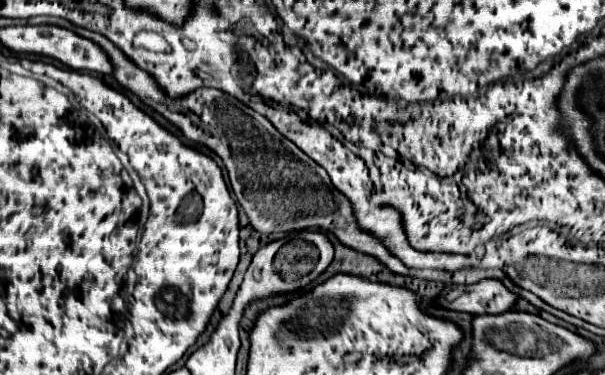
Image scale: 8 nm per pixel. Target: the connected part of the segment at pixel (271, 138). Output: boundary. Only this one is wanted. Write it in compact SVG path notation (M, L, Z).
M40 16L40 24L56 24L62 28L72 30L74 34L80 34L88 38L90 42L98 44L106 54L112 64L112 76L116 82L126 88L128 92L136 94L140 102L146 106L154 108L158 114L162 114L168 122L172 122L188 140L202 144L210 148L214 154L218 154L228 170L228 178L232 184L232 192L246 212L250 226L256 232L262 234L284 234L284 232L294 232L294 230L322 230L322 232L332 232L344 246L354 248L356 252L370 254L378 262L382 262L388 270L400 276L412 276L412 278L422 278L422 280L436 280L436 282L454 282L454 284L476 284L484 278L494 278L500 280L512 294L518 298L528 300L528 292L516 286L514 282L508 282L508 276L502 270L460 270L460 272L440 272L440 270L414 270L404 266L398 258L394 258L374 236L362 232L356 226L356 218L352 214L352 204L340 194L324 168L320 168L312 158L308 158L294 142L284 138L264 116L256 114L252 108L244 106L240 100L214 90L214 88L200 88L188 98L164 98L160 90L156 90L156 82L144 74L144 70L136 70L112 42L108 42L104 36L78 28L72 22L64 18L54 18L54 16Z

